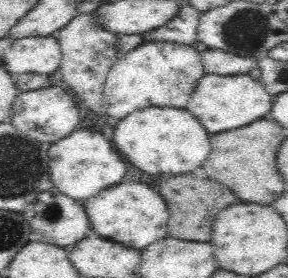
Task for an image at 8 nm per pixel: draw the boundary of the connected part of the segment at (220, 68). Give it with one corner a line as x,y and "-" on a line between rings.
207,49
200,55
206,74
248,75
259,62
257,58
241,57
218,49

